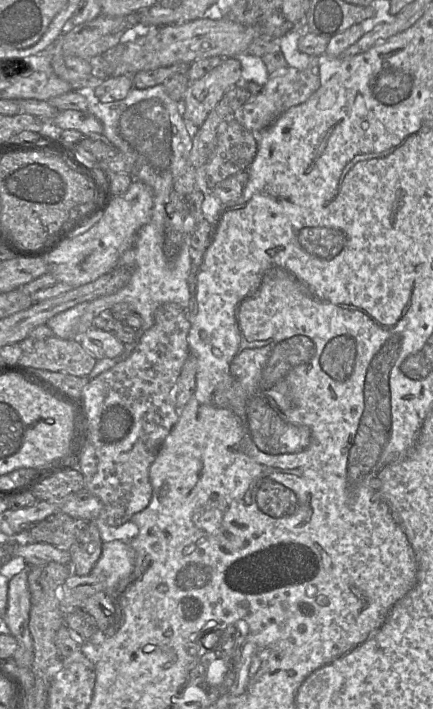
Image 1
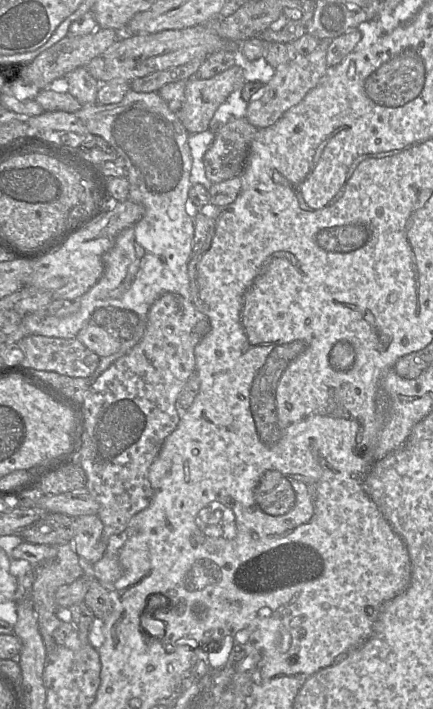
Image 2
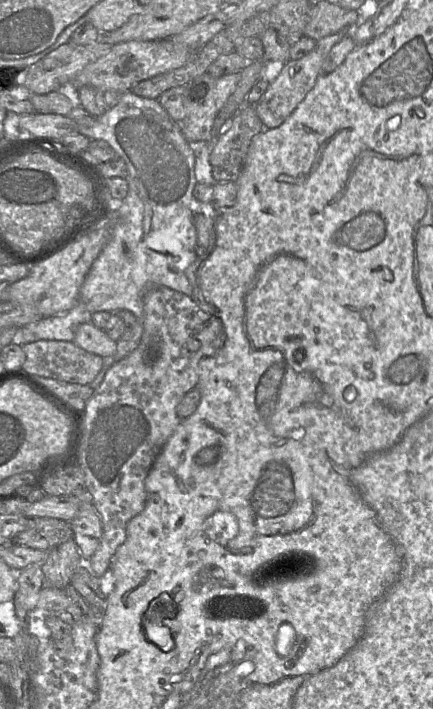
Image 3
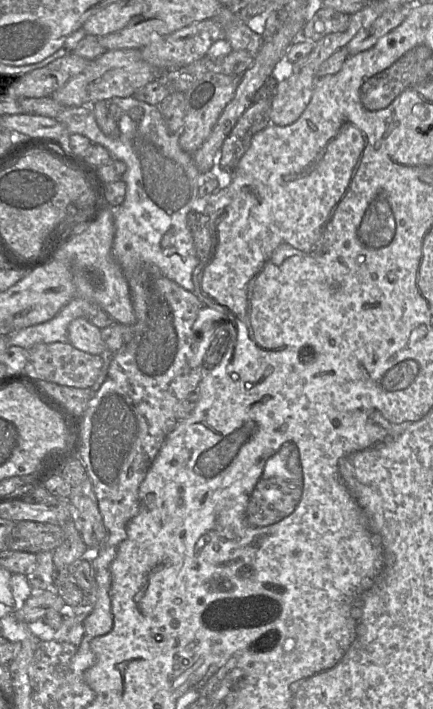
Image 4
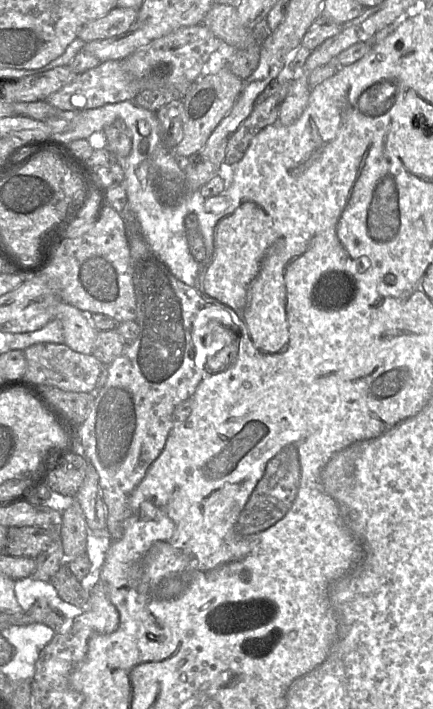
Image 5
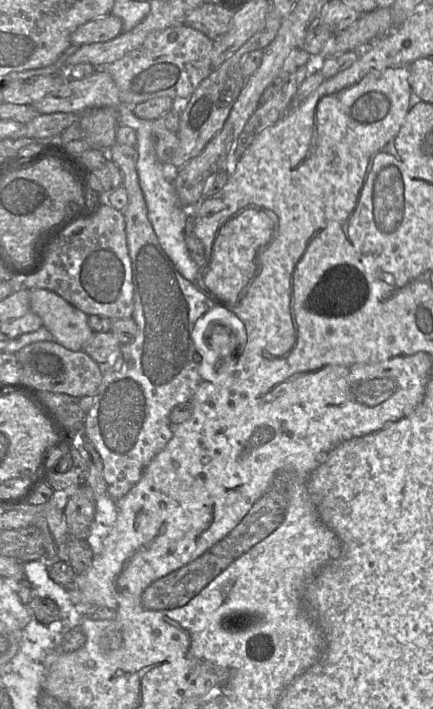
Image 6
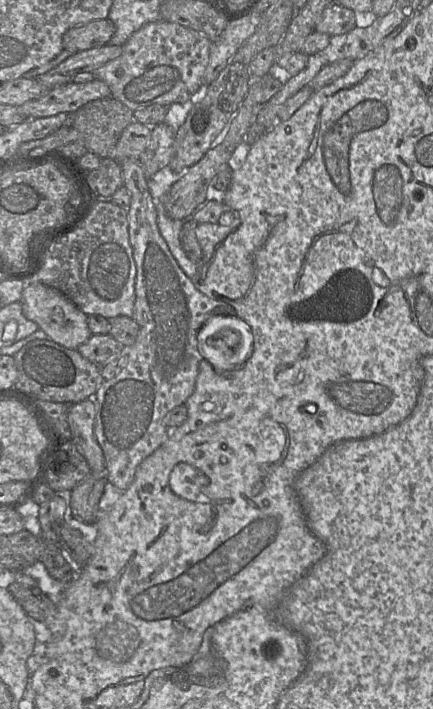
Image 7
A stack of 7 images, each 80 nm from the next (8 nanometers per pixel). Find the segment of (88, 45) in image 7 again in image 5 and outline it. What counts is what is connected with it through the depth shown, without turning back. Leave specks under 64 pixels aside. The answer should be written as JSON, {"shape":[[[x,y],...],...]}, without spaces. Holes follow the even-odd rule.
{"shape":[[[116,6],[105,16],[84,24],[77,37],[84,42],[111,38],[126,32],[138,16],[137,9]]]}

